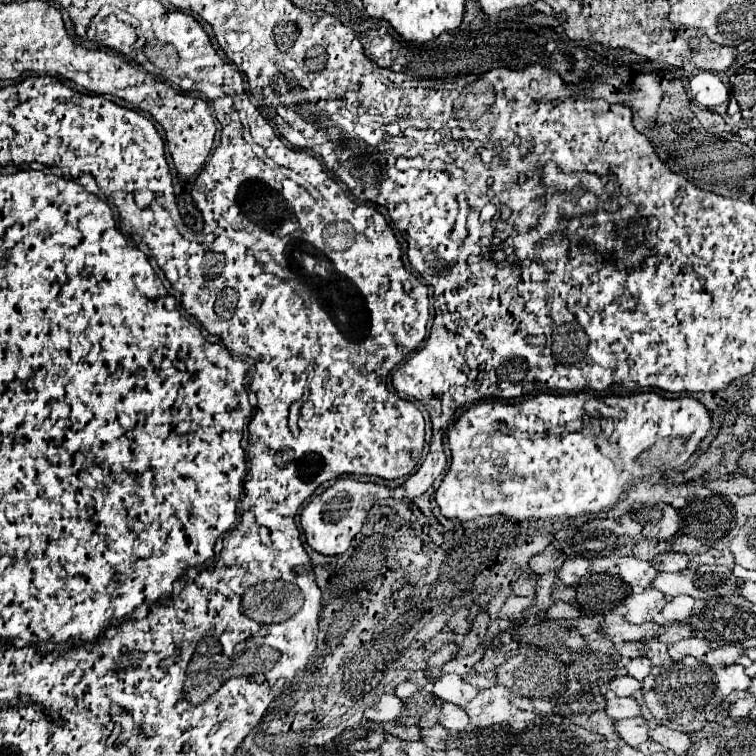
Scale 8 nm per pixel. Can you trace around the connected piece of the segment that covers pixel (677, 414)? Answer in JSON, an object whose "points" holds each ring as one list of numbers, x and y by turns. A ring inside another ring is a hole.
{"points":[[543,393,543,395,537,395,531,397,531,399,525,399,525,401,519,401,519,403,497,403,497,401,485,401,485,403,477,403,473,407,469,407,457,421,455,425,452,425,447,431,447,439,449,443,449,449,451,449,451,465,449,467,449,475,443,477,443,483,439,485,439,495,437,495,437,505,441,509,441,513,445,517,455,517,459,521,471,521,475,519,477,515,507,515,507,517,513,517,513,519,519,519,519,521,527,521,527,519,549,519,549,517,577,517,577,515,583,515,583,513,599,513,599,511,605,511,609,507,613,507,617,503,617,499,621,497,621,493,637,483,639,479,645,479,653,473,653,469,657,471,667,471,667,469,675,469,679,465,683,465,691,455,693,451,697,449,697,445,701,443,701,439,709,433,711,429,711,415,707,413,707,409,691,399,691,397,681,397,681,399,665,399,657,393,637,393,637,395,631,395,631,397,617,397,615,399,615,405,619,409,625,411,625,419,623,421,613,421,613,419,601,419,597,421,593,427,589,427,585,423,585,417,583,417,583,405,585,401,589,401,591,397,585,395,585,393,569,393,568,394,555,394],[597,429,601,429,601,433,605,435,607,441,603,441,603,437,597,435]]}

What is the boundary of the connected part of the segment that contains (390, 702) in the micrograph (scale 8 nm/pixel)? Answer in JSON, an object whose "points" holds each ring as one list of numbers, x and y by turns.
{"points":[[381,695,379,701,365,711,365,719,371,719,375,723,393,721,393,719,399,717,401,709,403,709,403,703,401,703,399,697,395,697,395,695]]}

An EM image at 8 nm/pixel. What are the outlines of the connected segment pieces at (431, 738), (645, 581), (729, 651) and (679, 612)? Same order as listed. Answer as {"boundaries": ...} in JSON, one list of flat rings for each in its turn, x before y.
{"boundaries":[[[433,725,421,731,421,741,431,747,431,749,445,749,445,741,447,741,449,731,441,725]],[[623,557,617,561,619,575,623,577,625,583,637,585,637,587,649,587,653,577,657,575,655,567,649,561,641,561,635,557]],[[725,645,725,647,711,649,711,651,705,655,705,663,707,663,707,665,731,665,731,663,735,663,741,655,743,655,743,649,741,649,741,647,737,647,737,645]],[[677,595,677,597,673,597,671,601,665,603,661,615,663,615,663,619,669,621,669,623,671,623,671,621,685,621,685,619,689,619,691,613,693,613,693,605,695,605,695,601,693,601,691,597,687,597,687,595]]]}

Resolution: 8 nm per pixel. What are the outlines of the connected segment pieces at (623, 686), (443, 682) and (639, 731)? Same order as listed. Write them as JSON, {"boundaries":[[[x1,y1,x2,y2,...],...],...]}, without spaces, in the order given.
{"boundaries":[[[617,677,609,683,609,691,613,691,619,697,627,697,627,695,635,695,637,693,637,685,641,689,639,681,633,681,631,677]],[[441,675,433,683,433,695,439,697,441,701,449,701,463,707,467,705,467,701,471,701,477,695,477,689,461,681,459,675]],[[633,717,633,719,619,719,615,721,615,731,619,739,623,739,627,745,637,747,647,741,647,731,649,725,643,717]]]}

